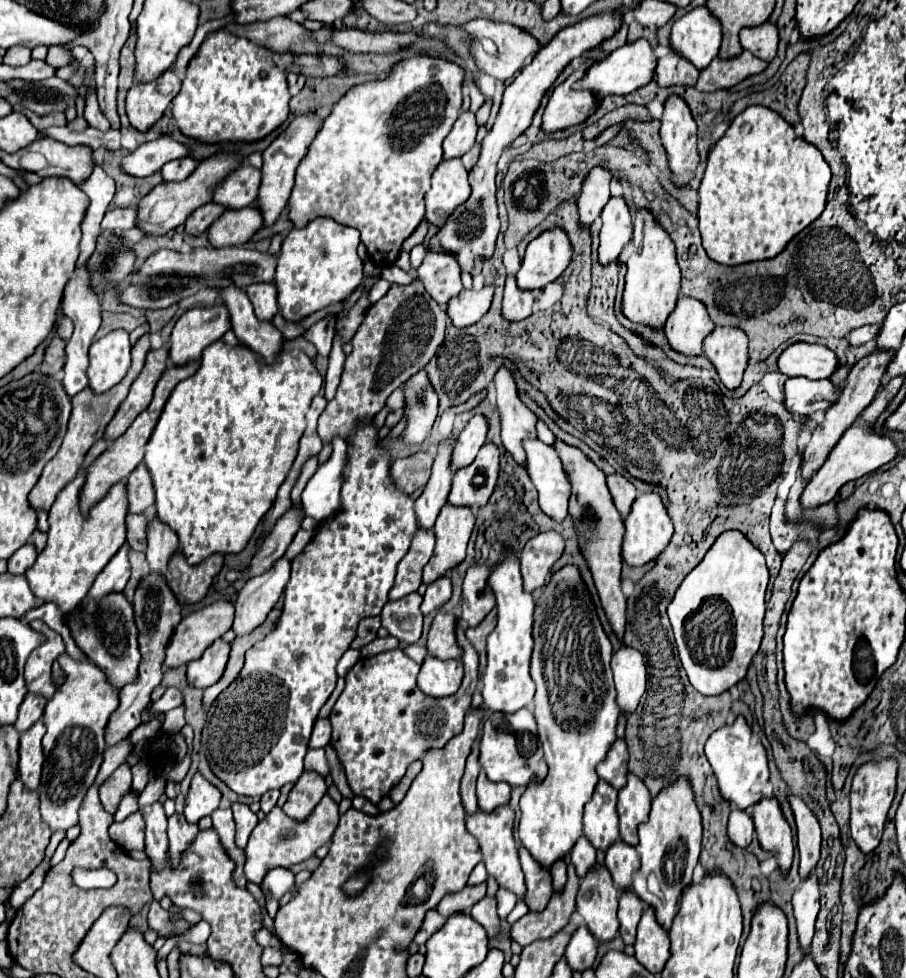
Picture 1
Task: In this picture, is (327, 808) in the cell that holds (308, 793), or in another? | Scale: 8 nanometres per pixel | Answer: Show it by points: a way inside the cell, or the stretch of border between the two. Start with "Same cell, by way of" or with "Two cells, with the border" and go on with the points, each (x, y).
Two cells, with the border (282, 808), (288, 817), (295, 820), (305, 820), (322, 800), (322, 797), (327, 794)

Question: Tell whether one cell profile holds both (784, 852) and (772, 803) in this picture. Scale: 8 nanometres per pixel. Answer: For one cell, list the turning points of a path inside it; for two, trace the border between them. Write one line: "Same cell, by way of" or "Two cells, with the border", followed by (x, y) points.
Same cell, by way of (782, 849)

